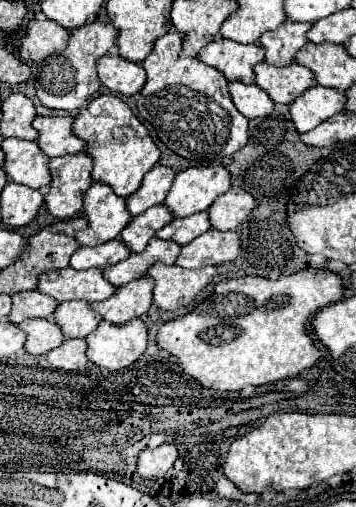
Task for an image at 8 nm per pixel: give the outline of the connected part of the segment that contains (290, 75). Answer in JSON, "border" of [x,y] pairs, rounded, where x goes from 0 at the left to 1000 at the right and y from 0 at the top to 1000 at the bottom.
{"border":[[[739,120],[716,128],[716,168],[728,168],[772,203],[812,207],[879,168],[879,144],[834,124],[767,132]]]}

